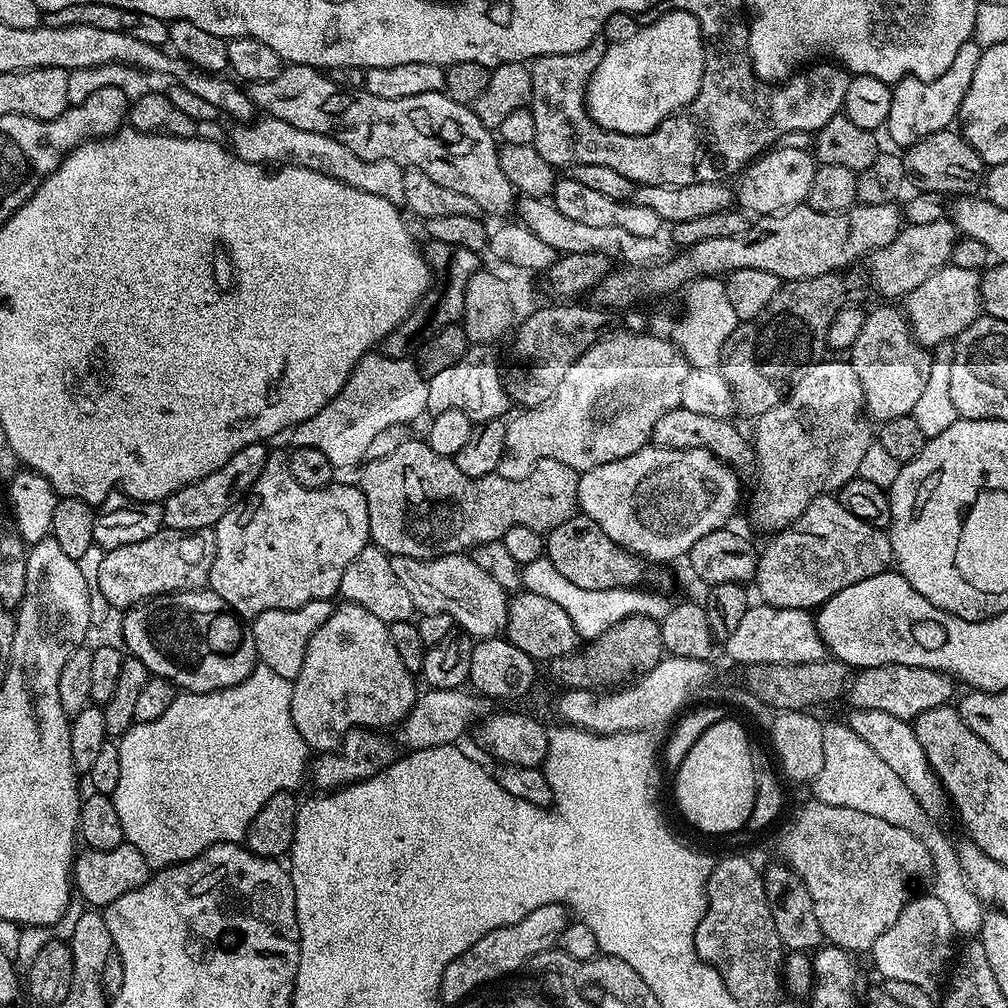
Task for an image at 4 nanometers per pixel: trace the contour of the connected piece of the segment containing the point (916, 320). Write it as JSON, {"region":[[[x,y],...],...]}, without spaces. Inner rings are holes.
{"region":[[[949,262],[930,274],[922,286],[915,288],[903,301],[902,311],[912,325],[916,341],[932,350],[943,340],[953,341],[959,332],[966,330],[966,326],[970,326],[970,322],[974,322],[982,312],[980,278],[980,272],[962,270],[962,266],[954,266]]]}

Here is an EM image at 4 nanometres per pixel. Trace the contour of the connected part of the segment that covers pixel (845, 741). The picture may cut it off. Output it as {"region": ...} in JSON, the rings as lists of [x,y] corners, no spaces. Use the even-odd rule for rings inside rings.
{"region":[[[847,723],[824,724],[822,730],[822,750],[825,756],[822,758],[822,770],[816,775],[816,779],[811,781],[811,795],[815,799],[826,802],[830,806],[846,806],[850,810],[862,810],[862,814],[874,814],[874,818],[886,818],[886,822],[894,822],[894,826],[911,828],[912,833],[921,840],[923,844],[934,846],[932,852],[932,866],[934,877],[936,876],[936,887],[934,893],[939,901],[947,907],[953,926],[957,933],[964,938],[979,937],[980,927],[984,921],[986,905],[983,900],[974,894],[974,890],[968,885],[968,879],[964,877],[962,866],[956,857],[957,845],[951,844],[944,837],[944,832],[939,828],[939,823],[933,822],[922,810],[922,806],[910,794],[908,787],[850,730]]]}

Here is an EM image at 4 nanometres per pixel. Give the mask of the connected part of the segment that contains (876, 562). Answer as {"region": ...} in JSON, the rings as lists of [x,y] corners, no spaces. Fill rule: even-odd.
{"region":[[[835,495],[819,496],[805,512],[787,528],[781,528],[771,538],[772,541],[763,549],[759,549],[756,558],[756,575],[754,585],[760,591],[759,599],[776,608],[819,609],[838,590],[846,590],[846,586],[854,586],[862,578],[874,578],[874,574],[882,574],[893,567],[892,543],[887,531],[875,528],[862,522],[850,510],[841,504]]]}

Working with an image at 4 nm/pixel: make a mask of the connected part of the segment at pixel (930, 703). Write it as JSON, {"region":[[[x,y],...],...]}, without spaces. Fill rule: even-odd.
{"region":[[[883,664],[873,668],[861,668],[855,673],[846,693],[846,700],[852,708],[862,710],[884,710],[894,714],[894,718],[912,722],[918,714],[926,710],[943,708],[952,696],[953,677],[944,672],[930,670],[922,666],[902,666],[901,664]]]}

